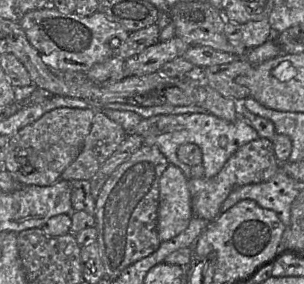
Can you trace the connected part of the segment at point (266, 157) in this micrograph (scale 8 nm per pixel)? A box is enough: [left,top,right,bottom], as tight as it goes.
[187,137,279,222]

